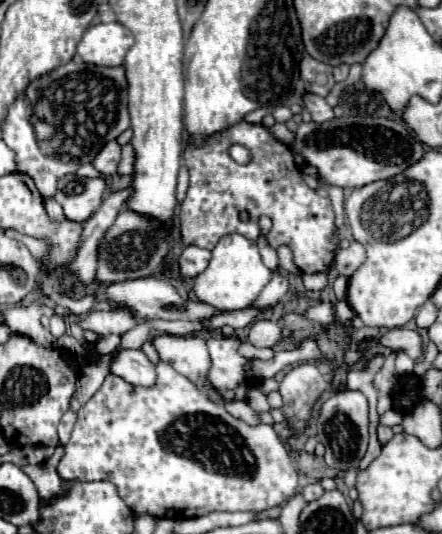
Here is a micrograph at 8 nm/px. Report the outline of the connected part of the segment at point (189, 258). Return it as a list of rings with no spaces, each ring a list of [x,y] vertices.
[[[186,246],[182,256],[180,256],[180,272],[184,278],[194,278],[200,272],[206,270],[208,260],[210,260],[212,252],[198,248],[198,246]]]

